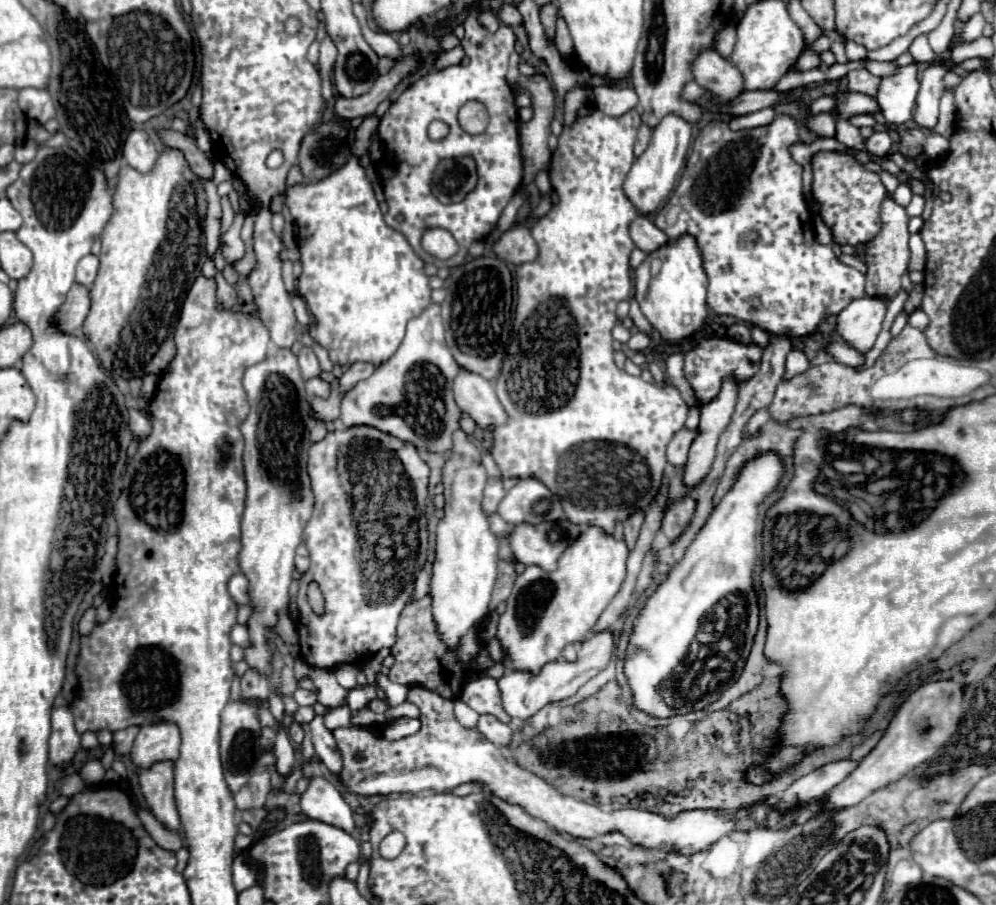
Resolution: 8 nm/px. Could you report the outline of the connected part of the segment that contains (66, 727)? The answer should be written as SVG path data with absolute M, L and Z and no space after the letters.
M65 704L61 708L53 708L51 712L51 736L49 736L49 760L55 766L67 766L77 748L79 748L79 734L75 730L75 718L71 708Z

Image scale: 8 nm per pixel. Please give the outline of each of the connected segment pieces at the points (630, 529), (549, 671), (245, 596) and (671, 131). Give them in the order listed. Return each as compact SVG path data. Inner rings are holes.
M637 510L635 514L631 514L631 516L623 522L623 526L625 526L625 542L629 544L629 548L635 546L635 540L637 540L637 536L639 536L641 524L643 524L643 512L641 512L641 510Z
M599 632L583 642L575 662L567 662L567 660L549 662L541 668L541 674L525 674L521 670L507 670L505 676L499 680L505 712L511 718L527 720L537 710L541 710L545 704L573 696L587 680L591 680L595 674L599 674L609 664L611 652L613 652L613 636L609 632Z
M235 574L231 580L229 580L229 592L231 596L235 598L237 604L241 606L249 606L251 604L251 596L249 596L249 582L243 574Z
M667 114L653 128L649 148L635 160L635 164L629 170L629 174L625 178L625 184L623 184L623 190L625 190L627 198L635 204L635 208L641 214L655 212L667 200L669 192L675 186L675 180L677 180L681 168L685 166L685 156L687 156L689 144L691 144L691 124L685 122L677 114Z

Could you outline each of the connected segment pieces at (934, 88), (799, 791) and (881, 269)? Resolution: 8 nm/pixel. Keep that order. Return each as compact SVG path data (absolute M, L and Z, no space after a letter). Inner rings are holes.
M931 66L923 72L921 76L921 88L917 94L917 106L915 106L915 122L923 128L933 128L939 118L939 98L945 90L941 78L947 72L947 68L941 66Z
M839 760L839 762L825 764L823 768L795 780L779 796L779 800L773 808L789 810L789 806L797 806L797 802L801 802L801 806L803 806L805 802L813 802L813 798L825 798L825 794L829 794L829 790L833 790L833 786L843 782L855 766L857 766L857 762L853 762L853 760Z
M887 192L887 196L881 202L881 230L879 234L869 240L863 246L863 262L867 266L867 286L865 292L869 296L887 296L893 298L901 288L901 276L907 272L909 264L909 214L905 206L897 204L893 200L893 194Z

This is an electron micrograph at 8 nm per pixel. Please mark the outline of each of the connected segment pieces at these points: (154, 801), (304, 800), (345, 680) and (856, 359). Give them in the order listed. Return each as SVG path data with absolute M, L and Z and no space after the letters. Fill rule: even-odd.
M159 760L149 768L139 770L141 792L157 816L169 830L179 830L179 814L173 796L173 760Z
M311 778L307 790L301 794L301 810L311 820L319 820L347 832L353 832L353 812L343 800L341 792L325 778Z
M341 664L341 666L337 666L337 668L333 670L337 682L339 682L345 690L351 690L351 688L357 684L357 680L355 680L357 672L359 672L359 668L357 668L355 664Z
M831 342L827 352L833 356L833 360L849 366L863 366L865 364L865 352L859 352L857 348L845 344L845 342Z

